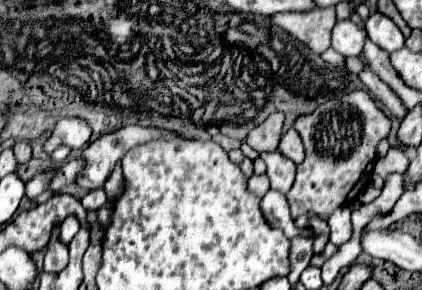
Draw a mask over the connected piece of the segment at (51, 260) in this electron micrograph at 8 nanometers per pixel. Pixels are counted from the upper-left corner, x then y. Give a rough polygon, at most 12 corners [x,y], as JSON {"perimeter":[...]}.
{"perimeter":[[61,226],[51,232],[43,270],[67,266],[69,250],[59,240]]}

